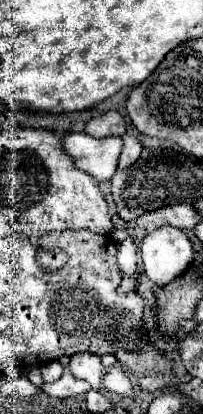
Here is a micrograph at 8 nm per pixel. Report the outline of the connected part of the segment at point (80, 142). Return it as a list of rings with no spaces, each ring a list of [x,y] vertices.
[[[68,132],[68,134],[62,136],[62,148],[74,160],[76,168],[80,168],[82,172],[90,174],[96,182],[106,182],[118,170],[118,156],[120,156],[122,140],[120,140],[120,136],[94,138],[90,134],[86,134],[86,132]]]

